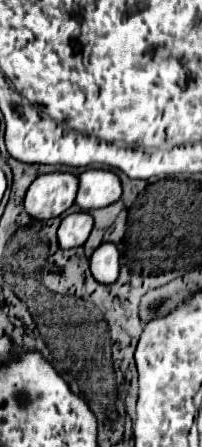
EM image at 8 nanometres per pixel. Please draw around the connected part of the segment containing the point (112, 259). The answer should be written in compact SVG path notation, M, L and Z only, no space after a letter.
M102 242L94 254L90 256L90 270L92 276L102 282L102 284L112 284L116 282L118 276L118 248L112 242Z

